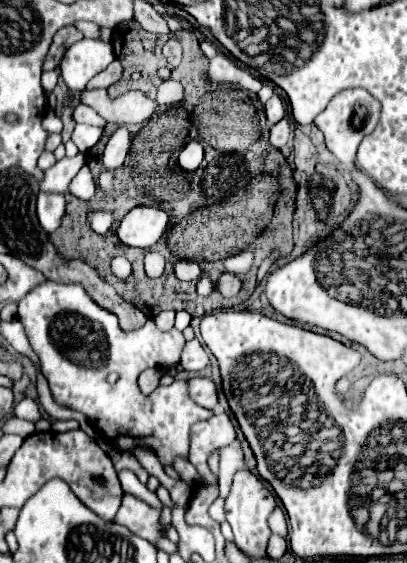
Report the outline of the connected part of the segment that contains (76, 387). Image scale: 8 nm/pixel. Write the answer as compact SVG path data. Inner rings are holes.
M46 281L40 287L32 289L20 303L18 303L18 319L26 329L26 337L30 347L40 359L42 375L46 377L52 397L58 405L84 413L90 423L98 429L98 435L104 439L104 433L110 433L108 441L114 443L118 451L132 451L132 449L148 449L152 451L162 465L172 465L176 457L188 457L188 443L190 443L190 425L196 421L210 419L214 413L196 405L188 395L188 381L174 381L172 385L160 385L152 391L152 395L142 395L138 389L137 379L144 367L170 367L178 365L180 353L184 347L184 335L178 329L160 331L154 319L148 319L144 327L124 333L118 327L116 315L96 307L88 293L74 283L52 283ZM110 373L118 373L116 383L108 383L106 377Z

